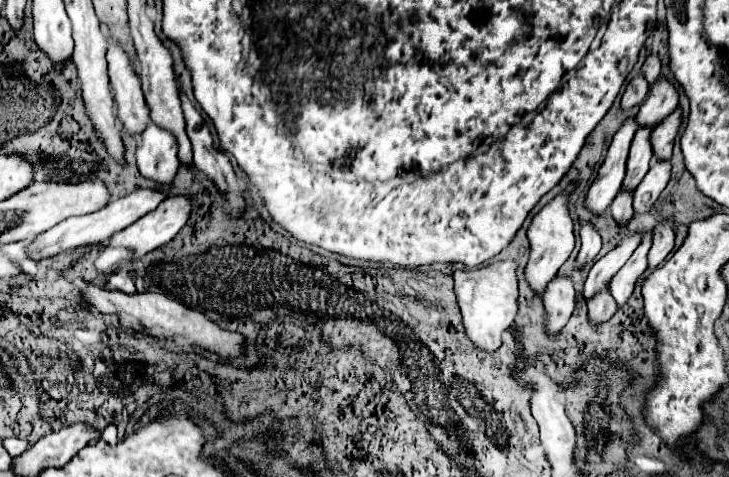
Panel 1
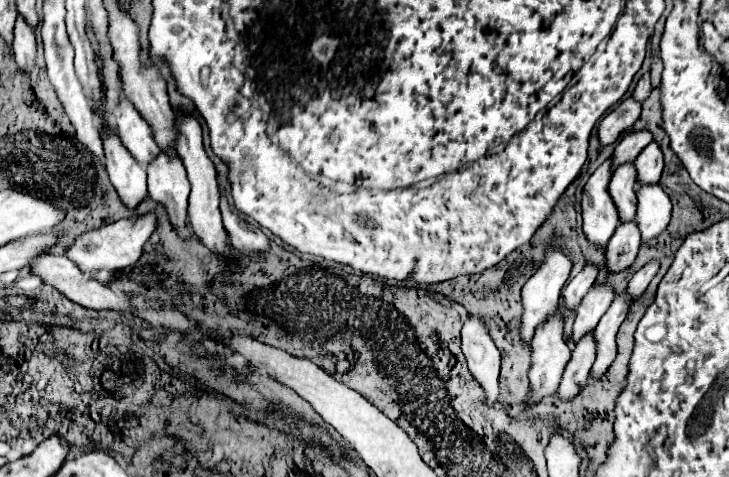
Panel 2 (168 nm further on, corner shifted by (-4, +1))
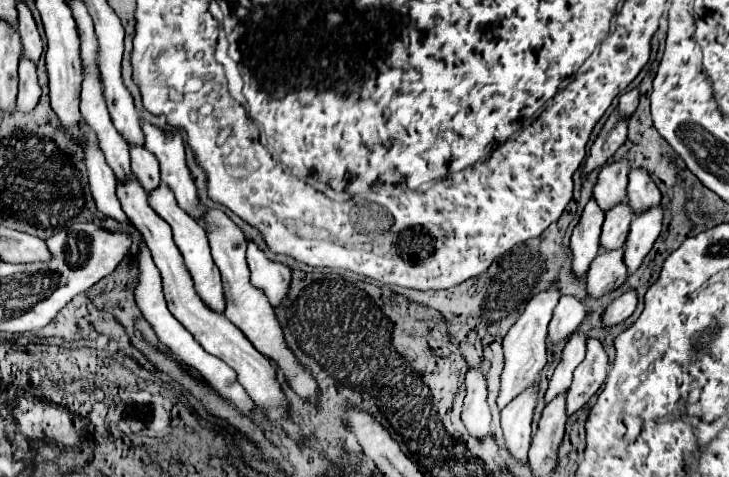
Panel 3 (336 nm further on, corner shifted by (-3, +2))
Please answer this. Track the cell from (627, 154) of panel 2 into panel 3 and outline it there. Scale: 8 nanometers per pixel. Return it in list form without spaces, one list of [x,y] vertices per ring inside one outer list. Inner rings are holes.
[[[623,161],[605,165],[599,171],[599,179],[597,179],[593,197],[603,211],[609,211],[615,205],[627,201],[627,183],[629,183],[627,173],[629,173],[627,163],[623,163]]]

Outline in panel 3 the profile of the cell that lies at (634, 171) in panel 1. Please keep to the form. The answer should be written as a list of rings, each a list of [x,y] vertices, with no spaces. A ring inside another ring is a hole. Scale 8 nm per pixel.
[[[623,203],[623,207],[615,207],[615,211],[607,211],[605,223],[603,223],[603,233],[599,239],[601,249],[605,249],[605,251],[623,249],[631,219],[633,219],[633,215],[631,215],[631,209],[627,207],[627,203]]]

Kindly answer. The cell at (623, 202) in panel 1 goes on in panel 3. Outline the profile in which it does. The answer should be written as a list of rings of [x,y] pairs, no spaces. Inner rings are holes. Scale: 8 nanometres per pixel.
[[[607,251],[607,255],[599,253],[585,277],[587,297],[595,299],[615,291],[617,287],[623,285],[625,277],[627,277],[627,271],[623,263],[623,251]]]

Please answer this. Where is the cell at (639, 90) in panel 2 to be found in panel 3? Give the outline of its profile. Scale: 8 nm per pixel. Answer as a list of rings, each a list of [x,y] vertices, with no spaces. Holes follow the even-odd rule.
[[[637,89],[623,93],[623,95],[619,97],[619,105],[617,105],[617,111],[619,111],[619,115],[621,115],[623,119],[629,119],[629,117],[635,113],[635,109],[637,109],[637,103],[639,103]]]

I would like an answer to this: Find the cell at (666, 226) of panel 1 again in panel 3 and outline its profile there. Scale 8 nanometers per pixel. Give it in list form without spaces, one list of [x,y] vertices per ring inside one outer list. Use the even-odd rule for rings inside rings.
[[[627,291],[625,295],[621,295],[619,299],[615,299],[601,315],[601,321],[605,327],[613,327],[619,325],[621,321],[625,321],[627,317],[631,317],[631,313],[637,307],[637,295],[635,291]]]

